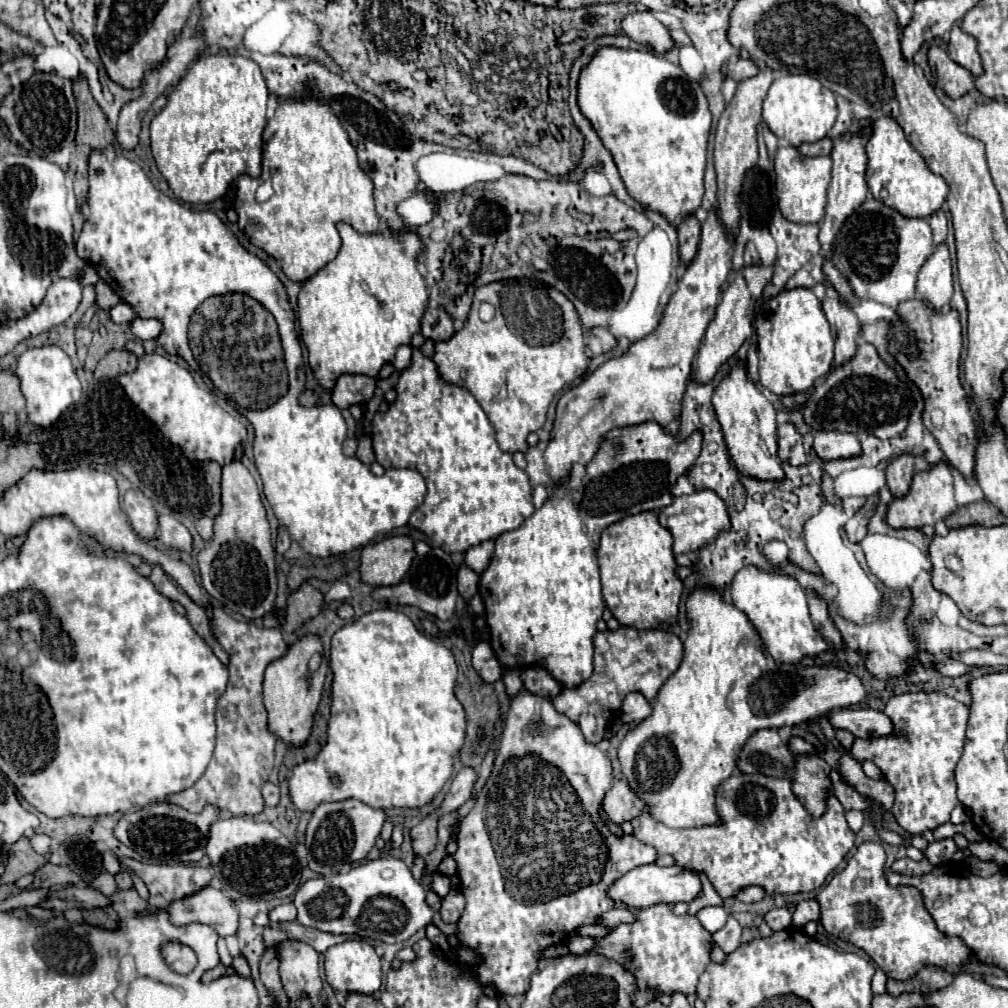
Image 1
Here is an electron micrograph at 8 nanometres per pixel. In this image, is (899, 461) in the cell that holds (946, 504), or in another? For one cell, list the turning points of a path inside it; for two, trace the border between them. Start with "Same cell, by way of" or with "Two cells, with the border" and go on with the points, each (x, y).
Two cells, with the border (894, 498), (901, 498), (909, 492), (910, 484), (912, 483), (913, 477), (916, 475), (916, 472), (929, 470), (930, 468), (932, 468), (933, 465)

